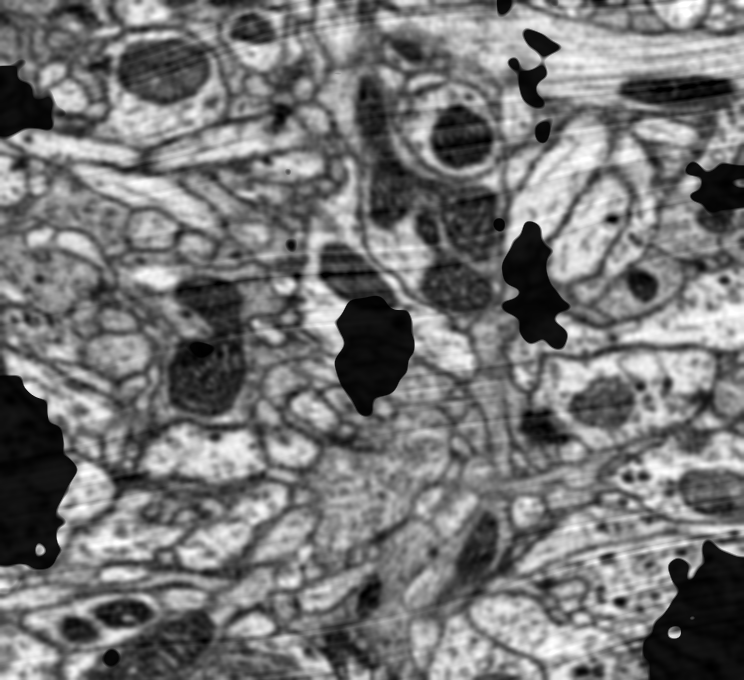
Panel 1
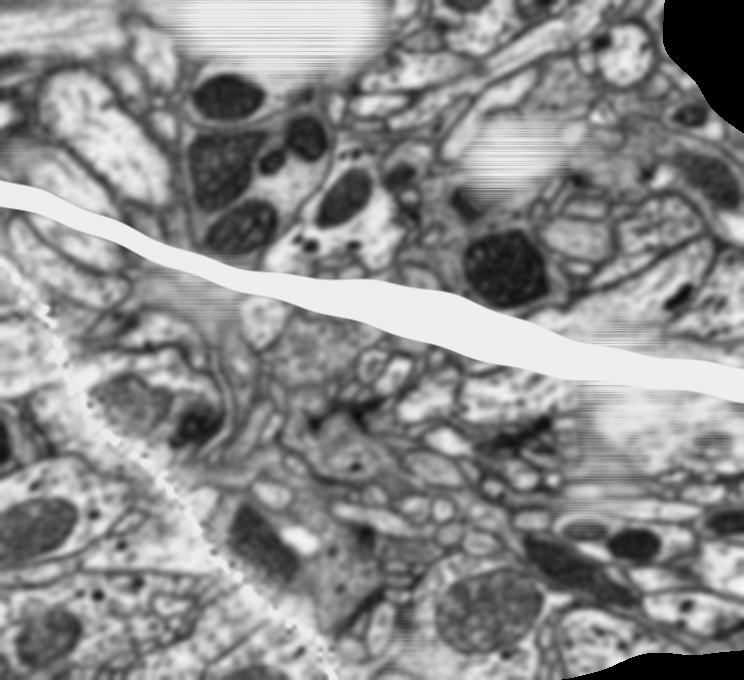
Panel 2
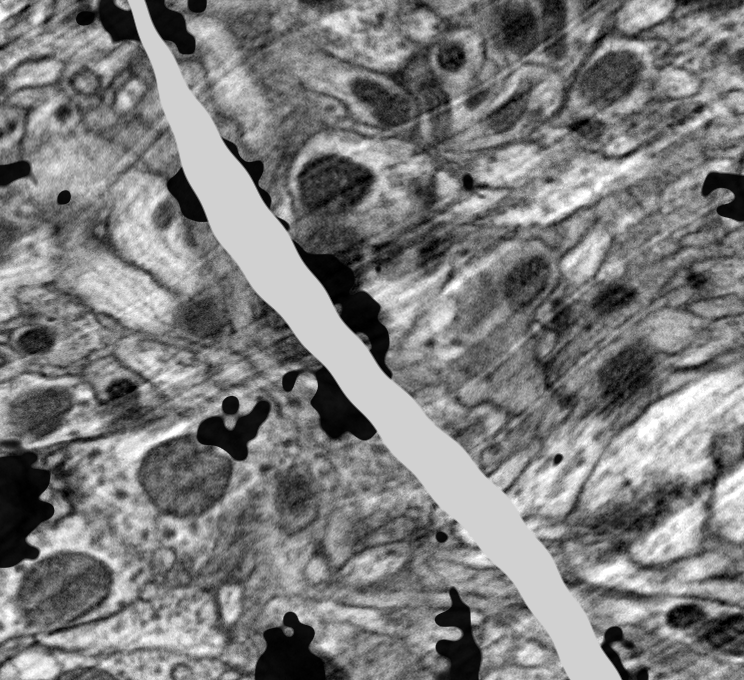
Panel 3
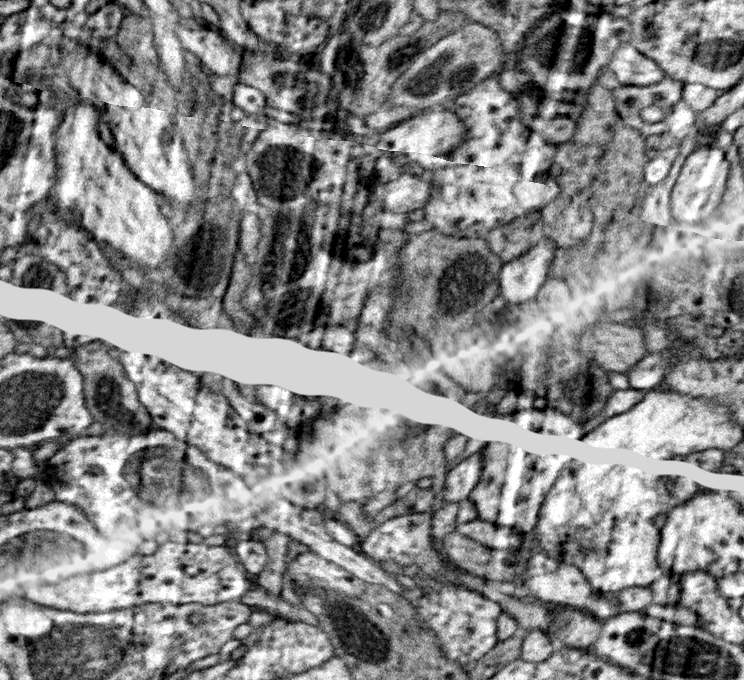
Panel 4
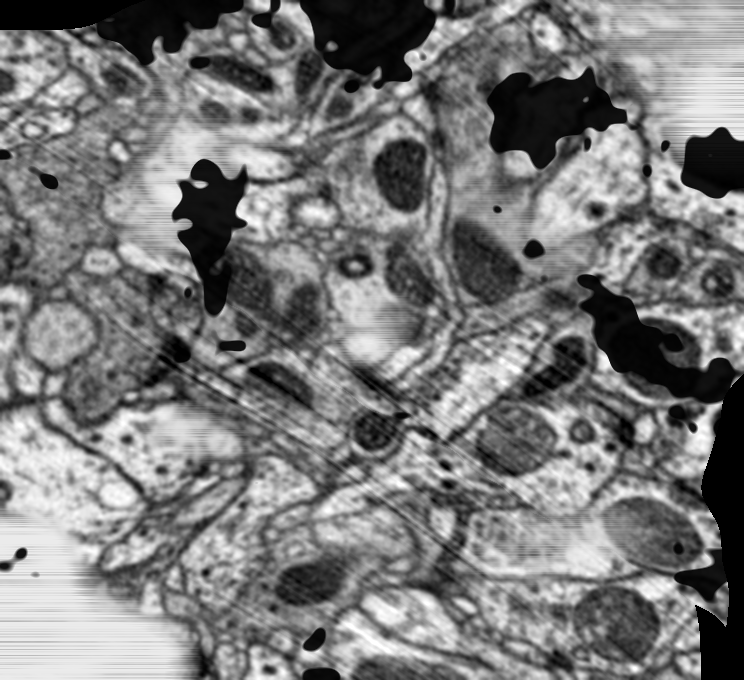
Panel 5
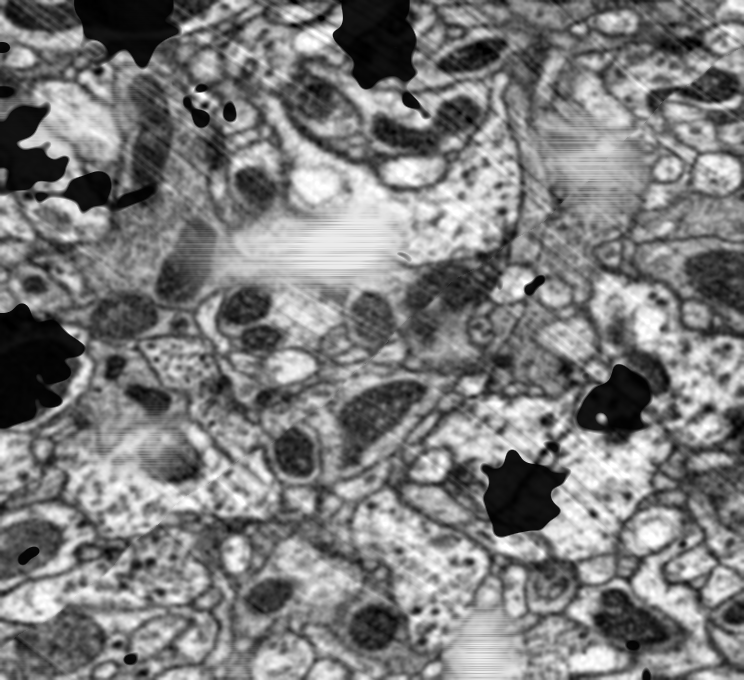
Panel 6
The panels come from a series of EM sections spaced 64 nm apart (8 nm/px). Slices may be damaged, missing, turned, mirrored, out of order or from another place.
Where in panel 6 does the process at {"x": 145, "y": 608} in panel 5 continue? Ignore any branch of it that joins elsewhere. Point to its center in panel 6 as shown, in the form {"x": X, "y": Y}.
{"x": 514, "y": 598}

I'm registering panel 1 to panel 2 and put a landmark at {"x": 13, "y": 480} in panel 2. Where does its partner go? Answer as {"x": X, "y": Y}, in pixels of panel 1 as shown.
{"x": 741, "y": 443}

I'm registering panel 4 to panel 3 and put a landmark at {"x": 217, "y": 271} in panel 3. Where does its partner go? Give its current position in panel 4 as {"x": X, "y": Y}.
{"x": 223, "y": 206}

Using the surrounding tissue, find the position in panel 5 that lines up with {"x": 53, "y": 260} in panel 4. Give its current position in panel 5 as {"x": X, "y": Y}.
{"x": 646, "y": 244}

